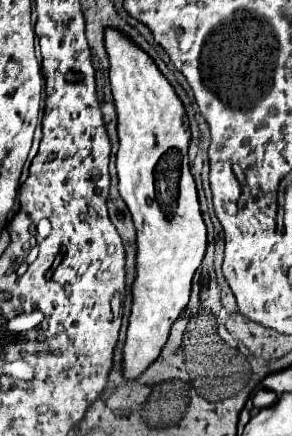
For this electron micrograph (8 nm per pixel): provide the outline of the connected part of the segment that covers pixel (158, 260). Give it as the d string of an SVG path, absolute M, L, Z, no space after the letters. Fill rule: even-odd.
M107 26L103 30L103 46L109 56L109 84L117 110L119 194L129 206L137 228L137 278L133 284L133 310L123 348L125 378L137 378L159 356L171 324L189 302L191 280L205 254L207 228L189 172L187 148L191 130L179 96L151 56L125 32ZM161 174L167 178L165 182L177 184L177 202L173 208L163 208L157 200L157 178Z

